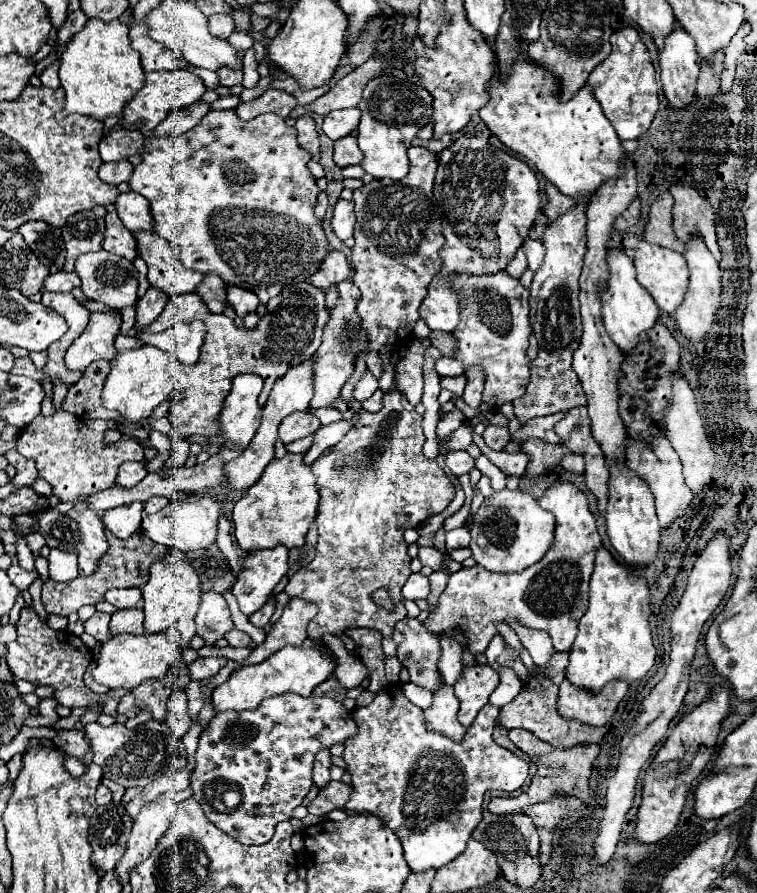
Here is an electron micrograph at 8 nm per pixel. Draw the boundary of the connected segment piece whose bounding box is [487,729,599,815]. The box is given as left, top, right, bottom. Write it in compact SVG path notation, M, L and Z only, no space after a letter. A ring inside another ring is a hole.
M509 729L509 739L529 755L529 759L537 765L537 775L531 781L531 787L527 793L521 793L519 797L493 797L487 805L487 809L495 815L507 815L507 813L523 813L531 805L553 799L555 795L565 795L565 797L577 797L583 803L591 801L589 795L589 777L593 769L593 761L599 755L599 745L591 747L571 747L571 751L557 751L555 747L543 743L539 737L535 737L527 729Z

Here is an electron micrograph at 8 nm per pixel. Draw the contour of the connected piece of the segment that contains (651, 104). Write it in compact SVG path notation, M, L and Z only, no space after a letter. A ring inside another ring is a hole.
M625 27L617 33L613 33L611 46L611 55L599 67L595 67L595 71L587 79L587 85L595 87L593 95L599 101L599 105L603 107L605 117L615 127L619 139L623 139L623 141L637 139L639 135L643 135L649 129L649 125L657 113L657 107L659 107L655 69L651 65L645 45L639 39L637 29Z

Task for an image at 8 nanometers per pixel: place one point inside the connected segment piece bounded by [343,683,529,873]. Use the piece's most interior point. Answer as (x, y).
(428, 791)

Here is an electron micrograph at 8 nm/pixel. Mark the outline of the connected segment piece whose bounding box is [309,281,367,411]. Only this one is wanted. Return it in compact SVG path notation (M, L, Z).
M353 281L339 283L337 289L339 289L339 301L331 311L331 319L323 331L323 343L317 351L319 363L315 363L317 377L315 377L315 397L311 399L311 405L309 405L311 411L321 407L333 407L341 387L345 385L345 381L353 371L355 355L359 355L359 351L367 347L367 339L363 339L363 331L359 325L359 315L355 315L355 307L359 303L359 289L353 285Z

